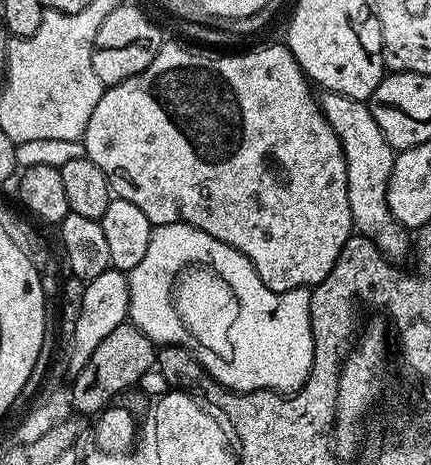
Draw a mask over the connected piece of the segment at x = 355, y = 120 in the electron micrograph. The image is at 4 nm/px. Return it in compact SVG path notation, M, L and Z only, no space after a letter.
M334 91L320 96L321 112L339 137L347 165L347 205L351 205L353 226L368 237L390 261L401 261L411 251L411 235L391 213L387 205L387 185L393 168L393 146L383 137L379 121L371 113L368 102L343 97Z

